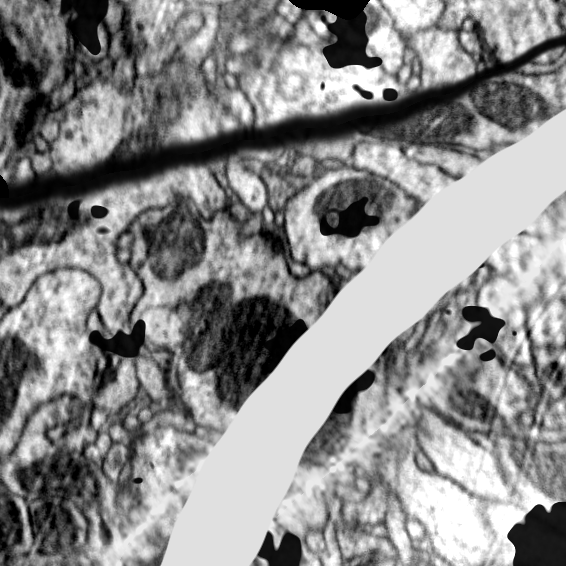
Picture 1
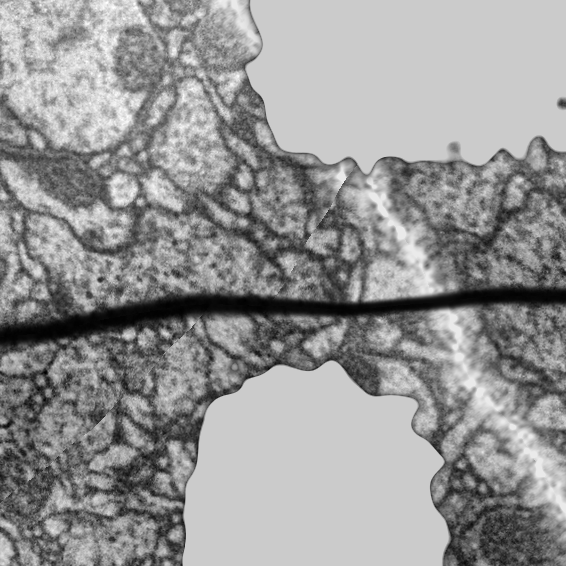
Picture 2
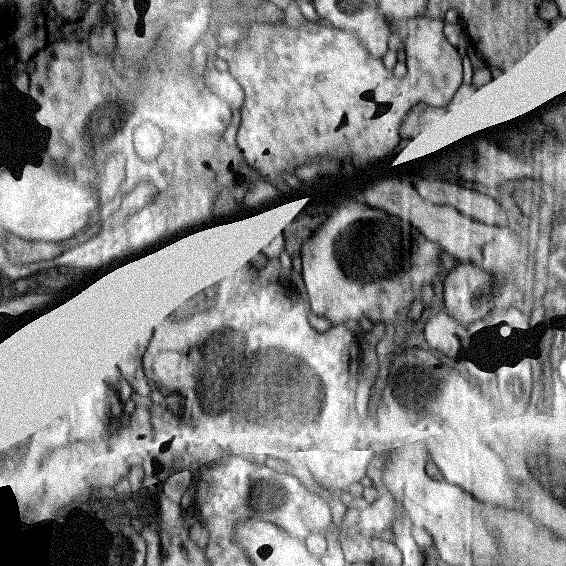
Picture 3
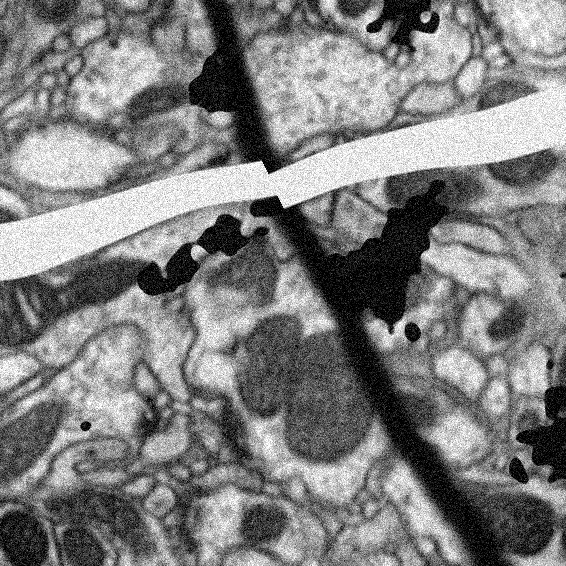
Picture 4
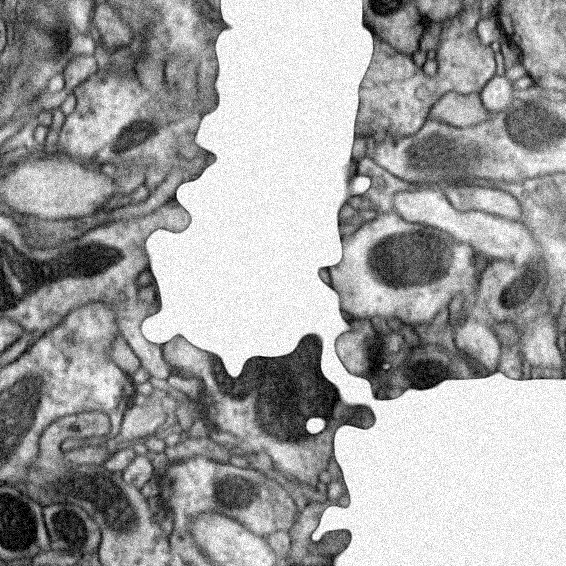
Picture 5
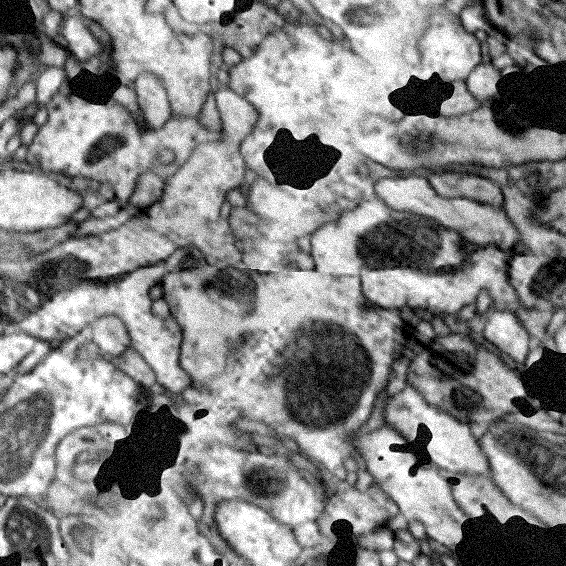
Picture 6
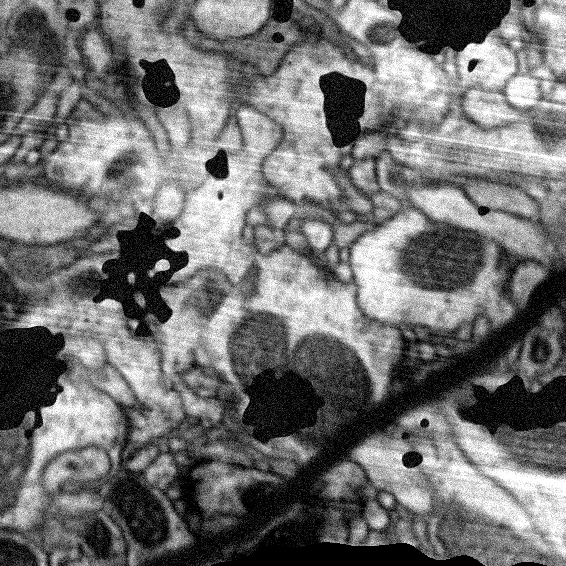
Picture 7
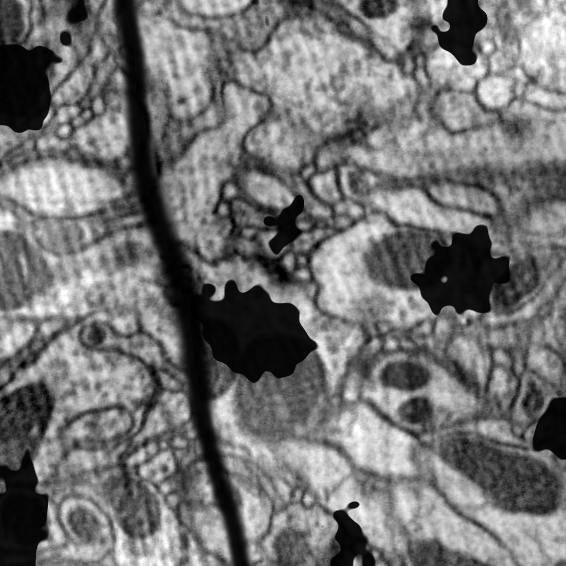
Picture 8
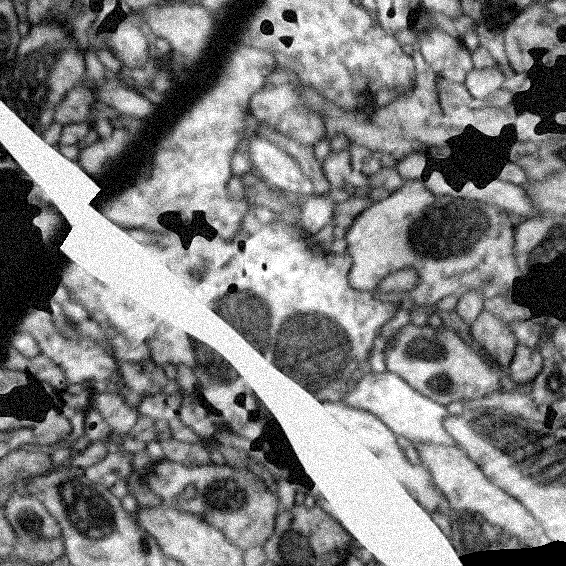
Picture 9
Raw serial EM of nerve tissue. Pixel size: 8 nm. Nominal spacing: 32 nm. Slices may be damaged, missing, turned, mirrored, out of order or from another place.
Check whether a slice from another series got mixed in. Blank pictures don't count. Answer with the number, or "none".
2

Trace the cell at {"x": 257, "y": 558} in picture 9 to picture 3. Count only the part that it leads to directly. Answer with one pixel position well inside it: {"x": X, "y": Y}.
{"x": 316, "y": 543}

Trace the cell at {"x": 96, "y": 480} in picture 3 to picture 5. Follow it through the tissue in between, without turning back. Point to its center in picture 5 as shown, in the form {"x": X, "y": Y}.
{"x": 84, "y": 456}

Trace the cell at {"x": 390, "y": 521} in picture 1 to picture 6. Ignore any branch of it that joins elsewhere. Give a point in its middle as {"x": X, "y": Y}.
{"x": 407, "y": 548}

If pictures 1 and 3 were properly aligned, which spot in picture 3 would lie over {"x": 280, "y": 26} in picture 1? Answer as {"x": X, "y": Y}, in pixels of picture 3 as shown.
{"x": 271, "y": 13}

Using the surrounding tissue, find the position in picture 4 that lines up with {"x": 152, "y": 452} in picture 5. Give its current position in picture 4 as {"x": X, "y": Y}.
{"x": 176, "y": 480}

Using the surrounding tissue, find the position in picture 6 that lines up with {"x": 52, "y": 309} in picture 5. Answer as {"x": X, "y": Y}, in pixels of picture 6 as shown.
{"x": 67, "y": 321}

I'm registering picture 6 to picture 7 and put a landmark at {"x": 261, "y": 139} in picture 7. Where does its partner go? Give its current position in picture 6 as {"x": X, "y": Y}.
{"x": 239, "y": 121}

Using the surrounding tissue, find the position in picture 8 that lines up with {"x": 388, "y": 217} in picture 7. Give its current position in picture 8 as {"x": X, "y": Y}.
{"x": 350, "y": 223}

